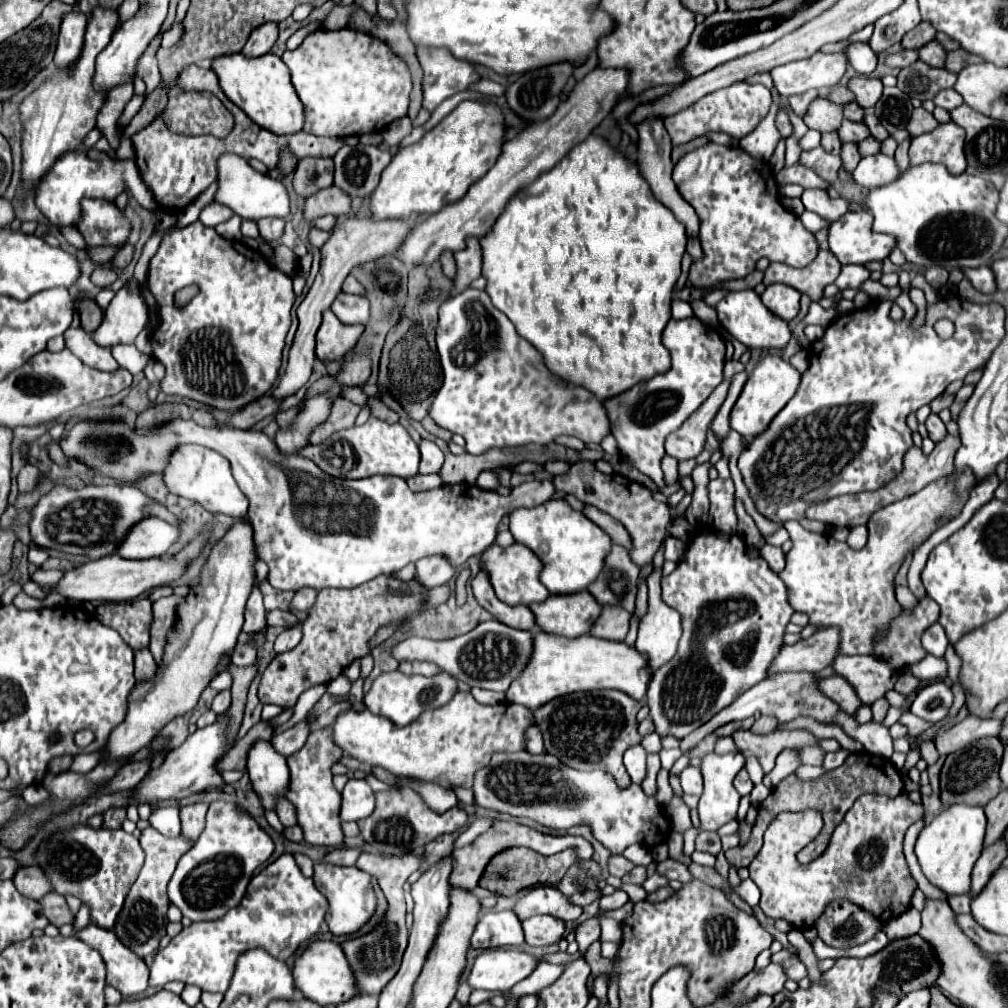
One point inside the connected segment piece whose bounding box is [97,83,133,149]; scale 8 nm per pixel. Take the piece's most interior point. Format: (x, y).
(116, 100)

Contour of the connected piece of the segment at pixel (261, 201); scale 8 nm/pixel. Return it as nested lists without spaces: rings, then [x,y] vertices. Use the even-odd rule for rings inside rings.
[[[223,153],[217,159],[217,193],[213,201],[233,209],[241,219],[259,221],[263,217],[287,217],[289,215],[289,195],[279,179],[255,171],[243,157],[235,153]]]

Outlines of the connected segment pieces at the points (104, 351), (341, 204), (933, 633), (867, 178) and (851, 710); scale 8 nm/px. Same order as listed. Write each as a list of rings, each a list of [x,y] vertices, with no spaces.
[[[67,329],[65,331],[65,347],[77,355],[85,365],[99,369],[99,371],[115,371],[119,365],[111,355],[109,347],[101,347],[93,343],[91,335],[85,333],[83,329]]]
[[[335,185],[329,189],[321,189],[321,193],[315,193],[313,197],[307,197],[303,207],[303,217],[307,223],[313,223],[315,219],[323,215],[345,215],[351,211],[351,197],[347,193],[341,193]]]
[[[939,623],[931,625],[931,627],[921,635],[921,647],[923,647],[929,655],[943,657],[947,645],[949,645],[949,641],[947,641],[945,629],[943,629]]]
[[[883,153],[863,157],[853,171],[853,179],[865,189],[877,189],[893,183],[901,175],[893,157],[885,157]]]
[[[823,677],[819,681],[819,689],[833,701],[837,701],[841,705],[841,709],[849,715],[855,715],[857,709],[863,705],[861,699],[857,697],[853,685],[843,679],[843,677]]]

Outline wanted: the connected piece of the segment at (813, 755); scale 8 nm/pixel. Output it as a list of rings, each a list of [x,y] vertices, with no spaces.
[[[805,747],[801,749],[801,759],[805,765],[821,765],[823,761],[823,749],[821,747]]]

